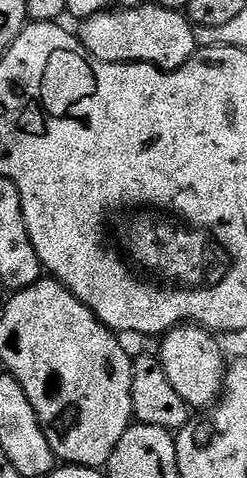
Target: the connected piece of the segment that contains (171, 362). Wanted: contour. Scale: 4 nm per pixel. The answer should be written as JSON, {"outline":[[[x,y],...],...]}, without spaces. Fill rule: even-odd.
{"outline":[[[185,323],[174,327],[162,336],[163,343],[157,350],[157,357],[169,376],[173,389],[177,389],[181,401],[185,401],[188,408],[206,409],[219,398],[223,391],[223,378],[227,375],[228,360],[223,360],[223,351],[214,334],[206,327],[196,327],[193,323]]]}

